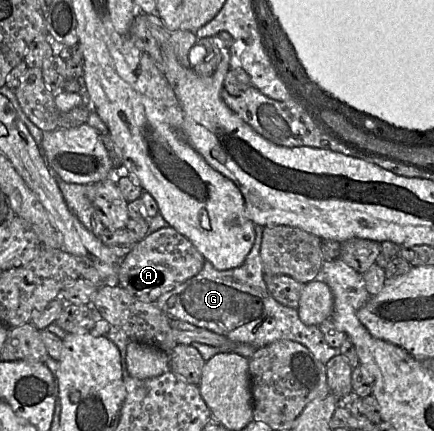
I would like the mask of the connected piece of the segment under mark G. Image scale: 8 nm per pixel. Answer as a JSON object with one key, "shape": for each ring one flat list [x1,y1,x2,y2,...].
{"shape":[[255,225,254,244,241,266,220,271,205,260,197,275,164,293,155,303,172,319,187,322,256,349,279,340,299,342,326,365,332,357,339,354,339,349,330,347,317,326,305,325,300,320,297,309,280,304,267,289,260,257,262,229,263,227]]}

